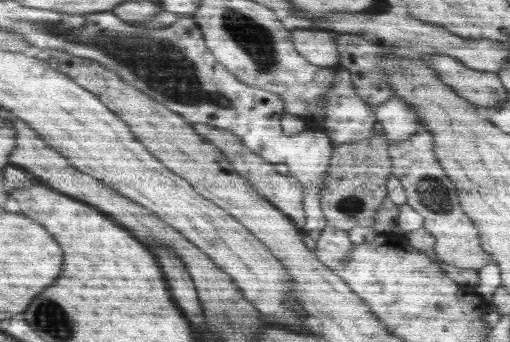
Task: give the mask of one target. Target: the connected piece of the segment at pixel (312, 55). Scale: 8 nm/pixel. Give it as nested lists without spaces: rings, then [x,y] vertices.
[[[309,28],[291,32],[294,48],[312,64],[321,67],[337,68],[339,52],[332,32]]]

